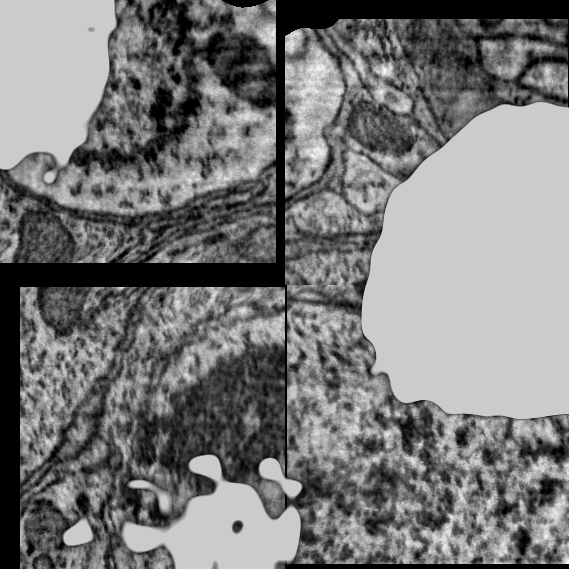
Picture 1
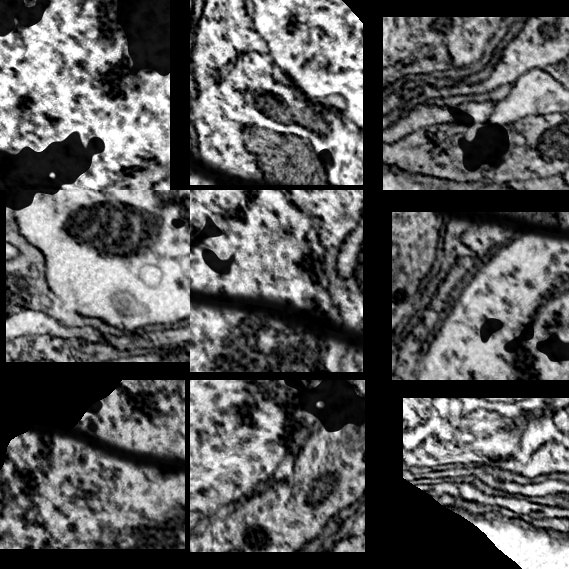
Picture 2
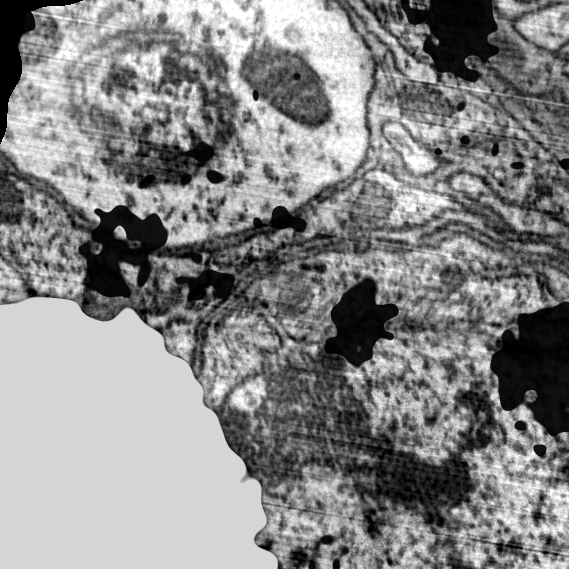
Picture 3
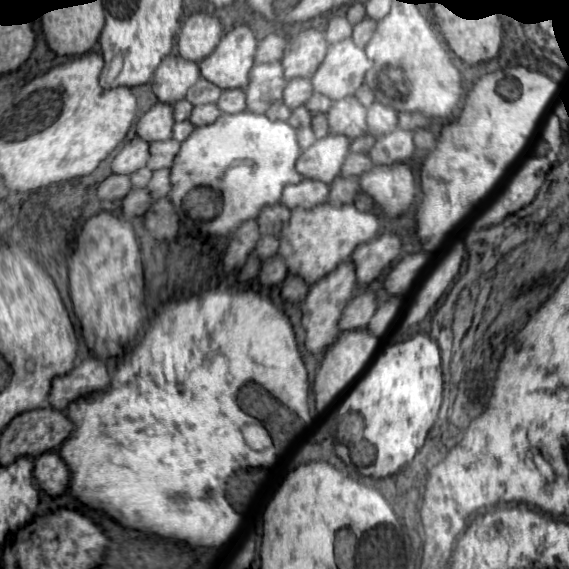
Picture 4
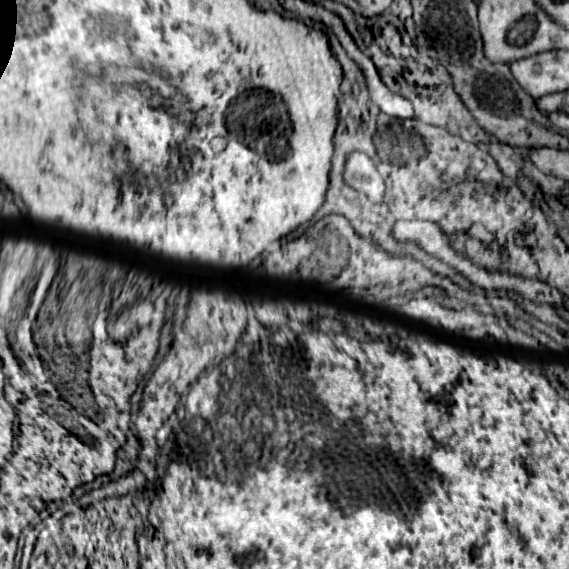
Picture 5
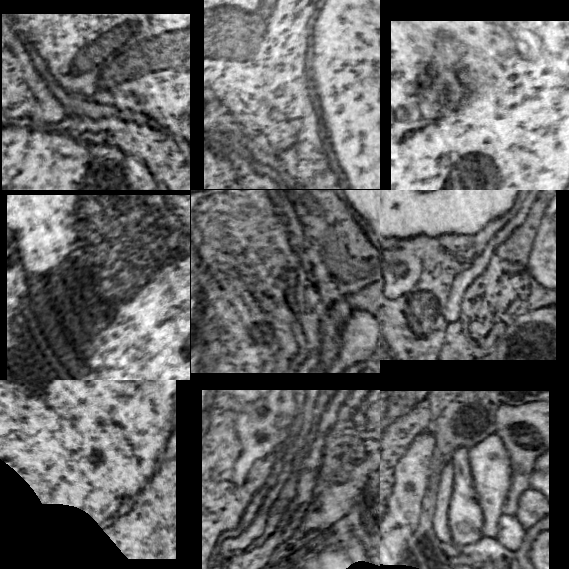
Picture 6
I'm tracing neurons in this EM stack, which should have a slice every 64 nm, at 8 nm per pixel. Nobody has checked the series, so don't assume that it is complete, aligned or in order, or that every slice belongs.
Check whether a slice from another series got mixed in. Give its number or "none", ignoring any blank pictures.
4

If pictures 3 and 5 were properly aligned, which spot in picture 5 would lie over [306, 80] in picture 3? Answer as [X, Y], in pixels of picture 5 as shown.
[287, 121]

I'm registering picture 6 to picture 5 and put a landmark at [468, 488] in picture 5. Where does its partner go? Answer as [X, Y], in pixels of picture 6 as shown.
[38, 411]

